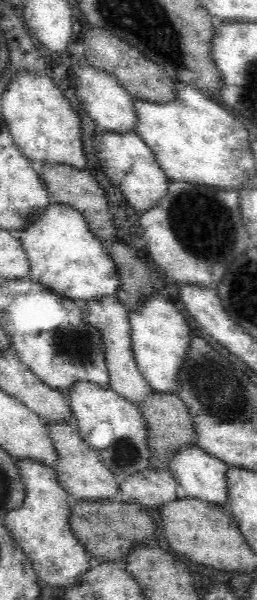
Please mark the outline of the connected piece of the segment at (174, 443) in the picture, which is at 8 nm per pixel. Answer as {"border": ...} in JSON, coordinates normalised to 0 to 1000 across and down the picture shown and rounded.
{"border":[[[591,650],[564,663],[521,673],[556,695],[556,705],[564,705],[564,735],[576,735],[584,777],[646,780],[654,765],[693,748],[716,748],[732,740],[755,742],[751,712],[743,712],[735,688],[712,668],[677,655]]]}

